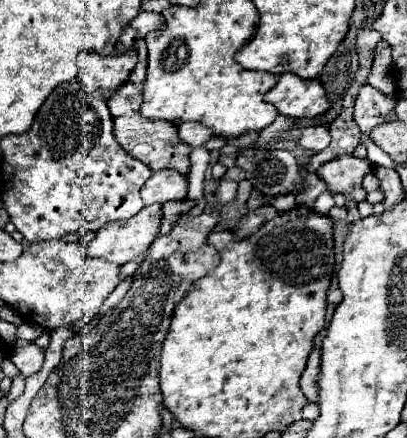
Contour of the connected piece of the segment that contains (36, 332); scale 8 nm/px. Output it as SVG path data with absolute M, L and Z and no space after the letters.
M23 321L17 327L17 339L37 339L41 333L43 333L43 327L33 325L33 323L27 323L27 321Z

